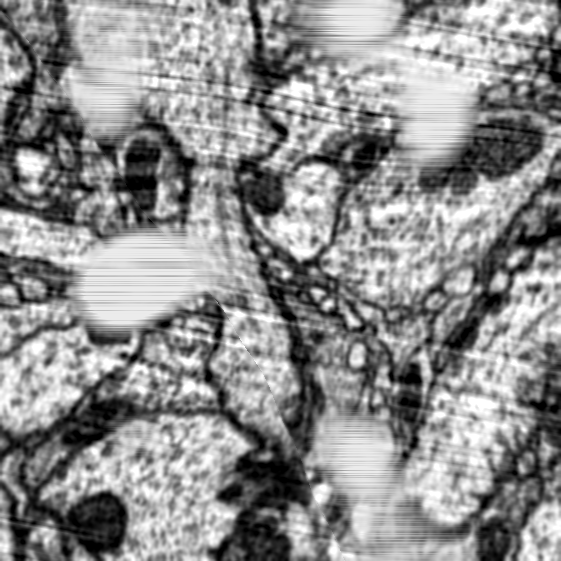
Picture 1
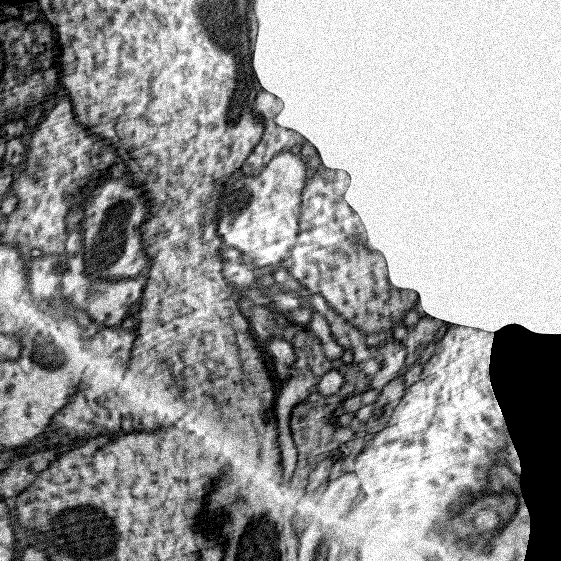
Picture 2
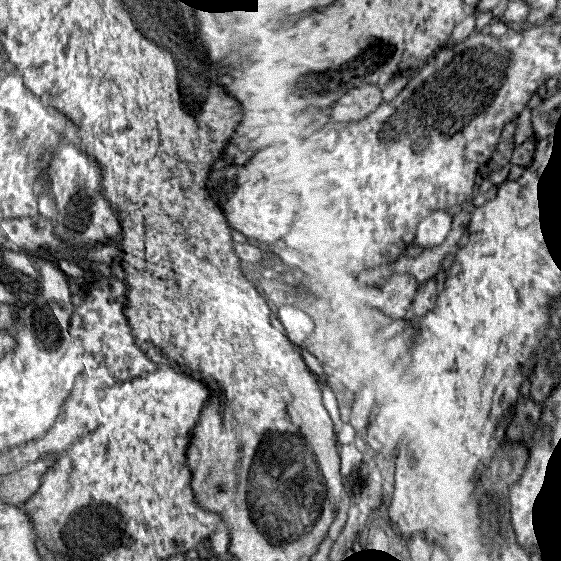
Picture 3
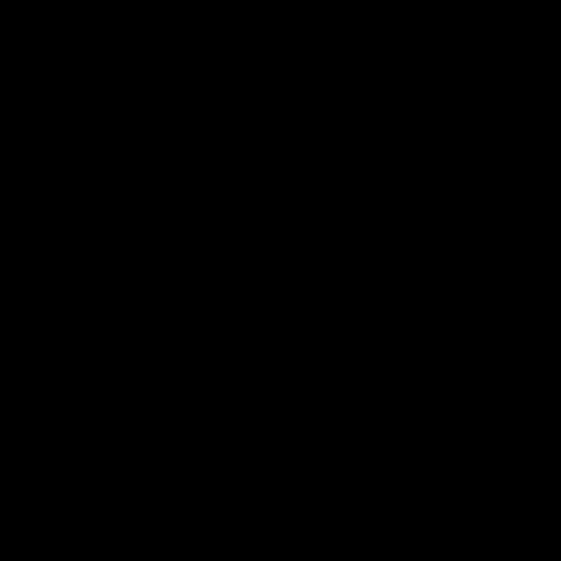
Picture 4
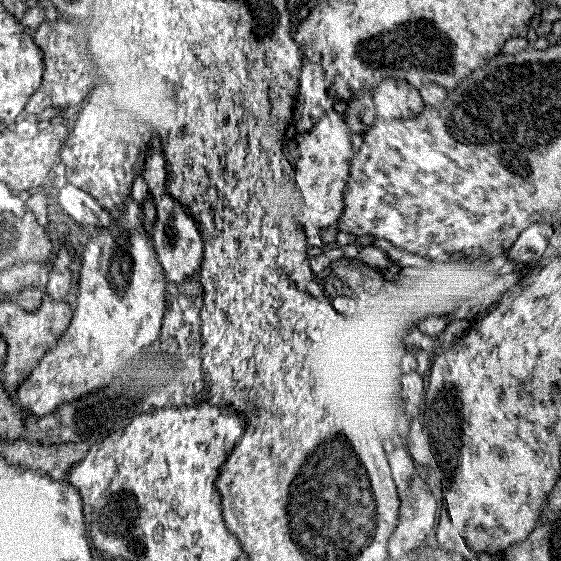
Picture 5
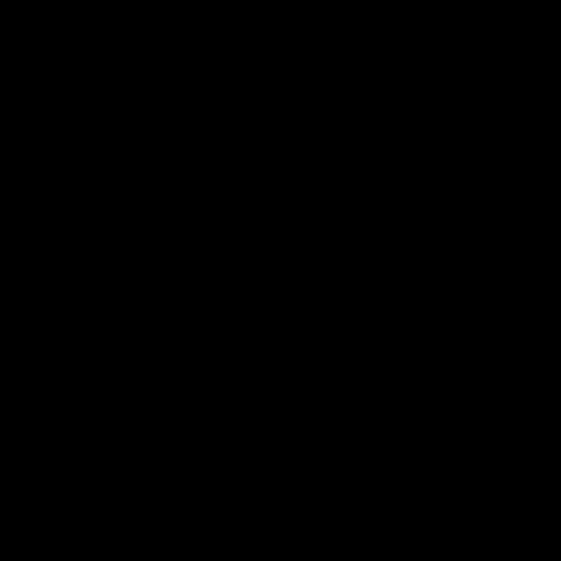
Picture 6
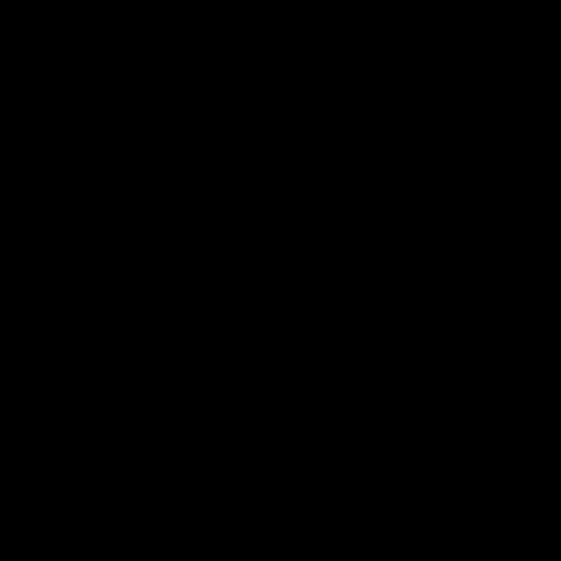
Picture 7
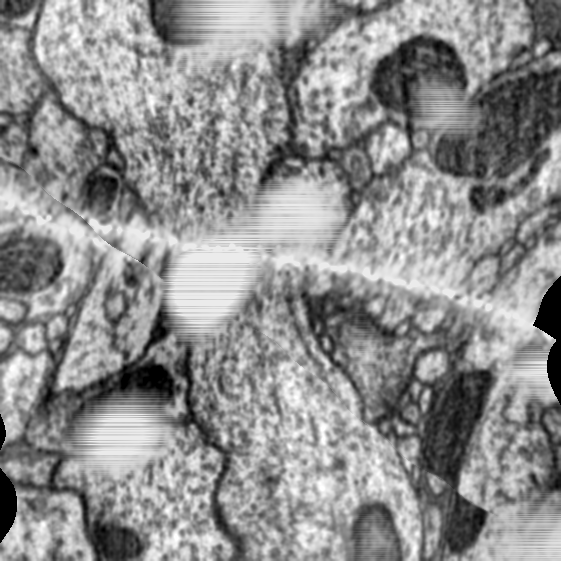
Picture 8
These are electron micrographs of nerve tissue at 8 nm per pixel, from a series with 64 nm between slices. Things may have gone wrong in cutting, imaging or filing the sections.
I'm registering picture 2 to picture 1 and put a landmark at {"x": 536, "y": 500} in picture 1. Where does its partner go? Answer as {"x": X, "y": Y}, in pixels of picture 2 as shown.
{"x": 513, "y": 506}

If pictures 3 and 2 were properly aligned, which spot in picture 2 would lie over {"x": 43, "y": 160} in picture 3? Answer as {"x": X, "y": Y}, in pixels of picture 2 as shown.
{"x": 80, "y": 198}

